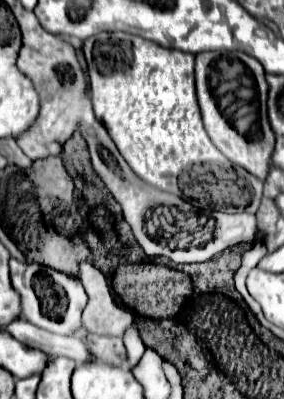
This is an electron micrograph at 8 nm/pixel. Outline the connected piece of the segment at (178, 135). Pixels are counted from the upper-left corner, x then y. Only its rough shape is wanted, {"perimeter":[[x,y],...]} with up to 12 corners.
{"perimeter":[[103,31],[83,43],[95,117],[129,167],[181,195],[227,163],[191,53]]}

